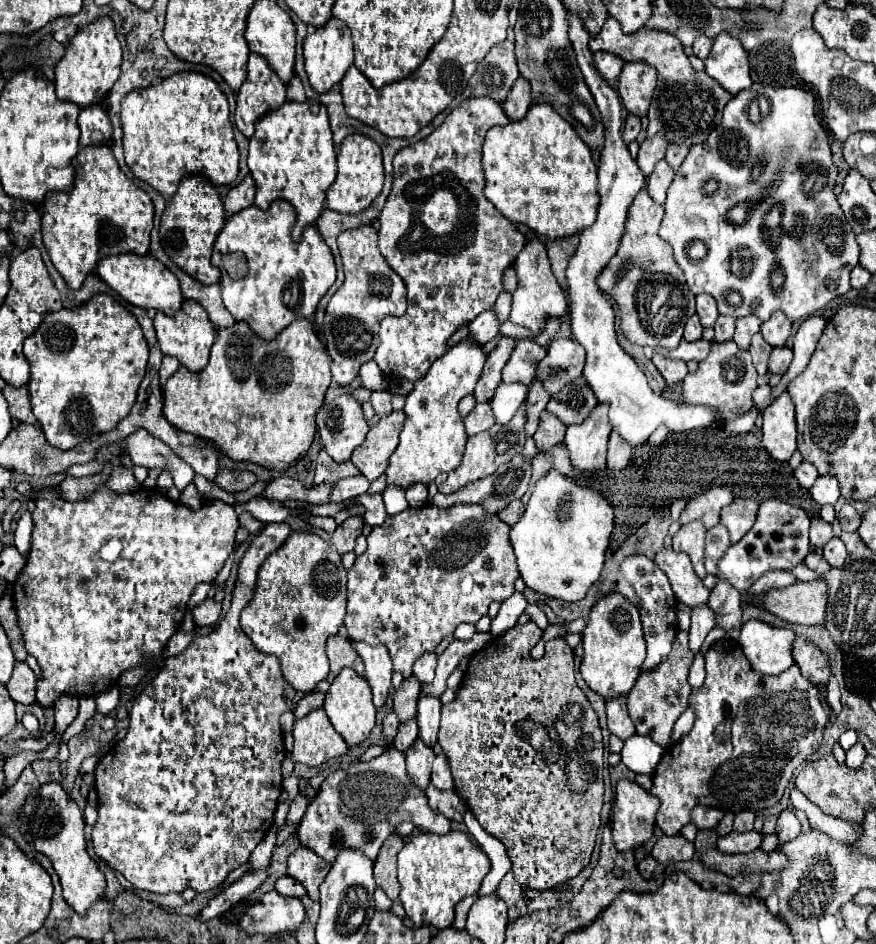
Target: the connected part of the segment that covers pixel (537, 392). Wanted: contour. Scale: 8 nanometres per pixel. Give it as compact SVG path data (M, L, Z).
M534 380L530 386L530 392L528 392L528 398L526 398L526 410L528 410L526 436L532 436L536 432L538 422L540 422L540 414L546 408L548 400L550 400L550 394L542 388L542 382Z

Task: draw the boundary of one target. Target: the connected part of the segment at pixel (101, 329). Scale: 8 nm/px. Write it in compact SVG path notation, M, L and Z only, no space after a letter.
M96 294L78 308L62 308L46 316L40 328L26 338L24 356L32 368L28 382L32 412L42 424L48 444L60 450L70 450L96 434L110 432L126 414L130 414L130 408L136 402L138 386L146 376L148 344L132 312L108 294Z

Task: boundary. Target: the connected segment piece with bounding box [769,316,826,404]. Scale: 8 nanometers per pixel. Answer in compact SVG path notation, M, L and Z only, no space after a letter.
M812 316L812 318L808 318L808 320L804 320L804 322L800 324L800 328L798 328L798 332L796 332L796 336L794 336L794 346L792 346L792 350L794 350L794 360L792 360L792 364L790 364L790 368L788 368L790 372L786 372L786 374L782 376L781 382L773 388L769 404L785 392L790 382L808 366L810 356L812 356L818 340L820 340L820 336L822 336L824 326L826 326L826 320L824 320L822 316Z

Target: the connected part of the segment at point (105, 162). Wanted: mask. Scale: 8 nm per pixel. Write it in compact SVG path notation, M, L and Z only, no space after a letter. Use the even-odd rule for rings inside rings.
M86 146L80 150L76 162L76 180L70 192L54 192L48 194L42 206L42 236L44 246L52 258L52 264L62 274L66 284L72 290L78 290L88 274L92 274L98 266L98 260L112 256L112 254L148 254L150 248L150 232L154 228L154 204L150 196L134 186L124 172L120 170L118 162L110 146Z

